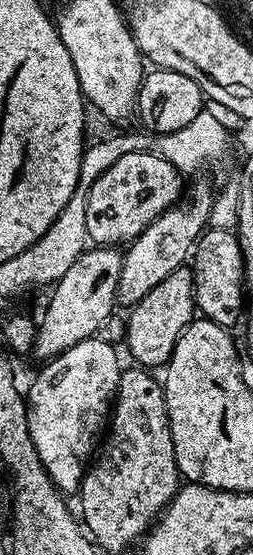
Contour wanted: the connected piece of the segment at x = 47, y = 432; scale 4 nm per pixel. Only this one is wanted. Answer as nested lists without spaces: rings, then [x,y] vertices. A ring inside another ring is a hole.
[[[95,336],[47,361],[28,389],[29,426],[39,460],[57,489],[75,495],[108,424],[122,363],[115,348]]]

